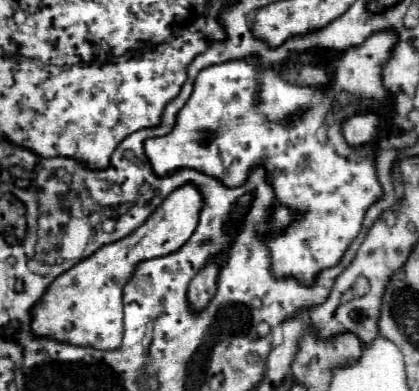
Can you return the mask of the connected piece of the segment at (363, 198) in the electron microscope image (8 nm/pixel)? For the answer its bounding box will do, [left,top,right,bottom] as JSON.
[144,29,398,285]

